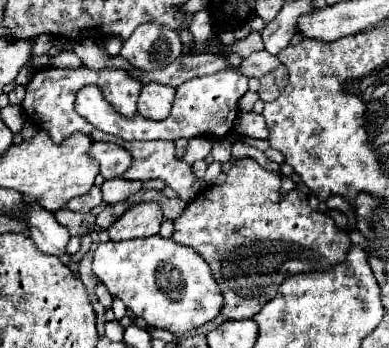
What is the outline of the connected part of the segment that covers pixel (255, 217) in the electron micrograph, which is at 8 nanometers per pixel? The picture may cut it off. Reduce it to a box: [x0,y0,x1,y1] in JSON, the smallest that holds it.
[171,159,351,319]

